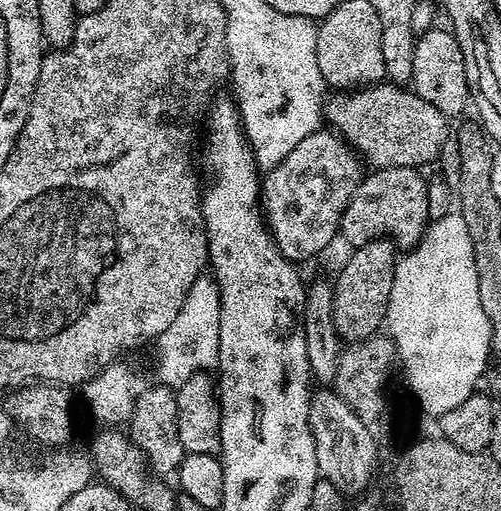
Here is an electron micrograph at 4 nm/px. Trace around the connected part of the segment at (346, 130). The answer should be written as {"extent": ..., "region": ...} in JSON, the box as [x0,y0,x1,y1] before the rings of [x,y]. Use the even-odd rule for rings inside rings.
{"extent":[324,83,450,169],"region":[[[378,83],[366,85],[360,89],[342,92],[340,95],[333,95],[328,98],[324,108],[324,116],[328,124],[340,136],[345,138],[345,142],[357,150],[362,162],[373,169],[386,169],[387,167],[426,167],[441,153],[441,148],[445,145],[445,140],[450,140],[450,122],[427,103],[412,88],[394,85],[392,83]]]}

